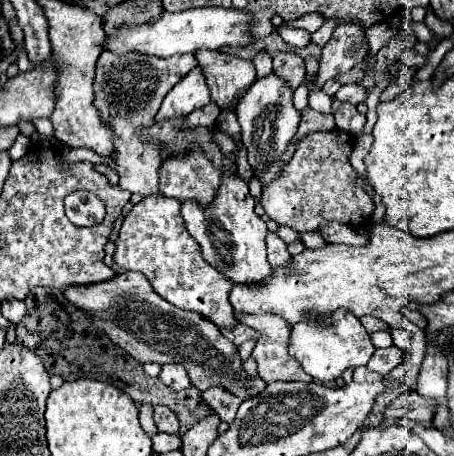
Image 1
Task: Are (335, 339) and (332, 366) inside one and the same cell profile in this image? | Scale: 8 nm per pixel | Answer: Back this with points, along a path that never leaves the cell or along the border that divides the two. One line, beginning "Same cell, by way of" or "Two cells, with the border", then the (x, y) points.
Same cell, by way of (333, 353)

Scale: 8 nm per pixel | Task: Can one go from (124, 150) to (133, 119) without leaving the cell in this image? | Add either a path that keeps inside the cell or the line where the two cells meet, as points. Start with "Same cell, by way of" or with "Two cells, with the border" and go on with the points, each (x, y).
Same cell, by way of (126, 133)

